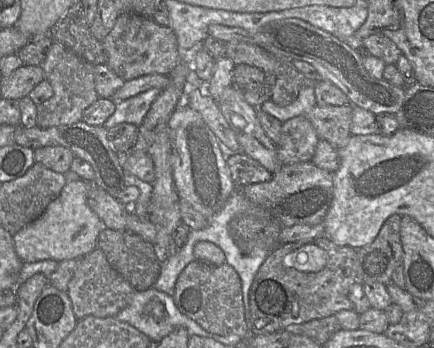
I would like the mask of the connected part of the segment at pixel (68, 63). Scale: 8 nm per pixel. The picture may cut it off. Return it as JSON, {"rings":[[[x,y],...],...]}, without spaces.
{"rings":[[[53,42],[42,68],[45,79],[52,86],[53,95],[37,106],[36,125],[50,128],[82,120],[84,110],[99,98],[95,89],[94,65],[79,58],[60,43]]]}

